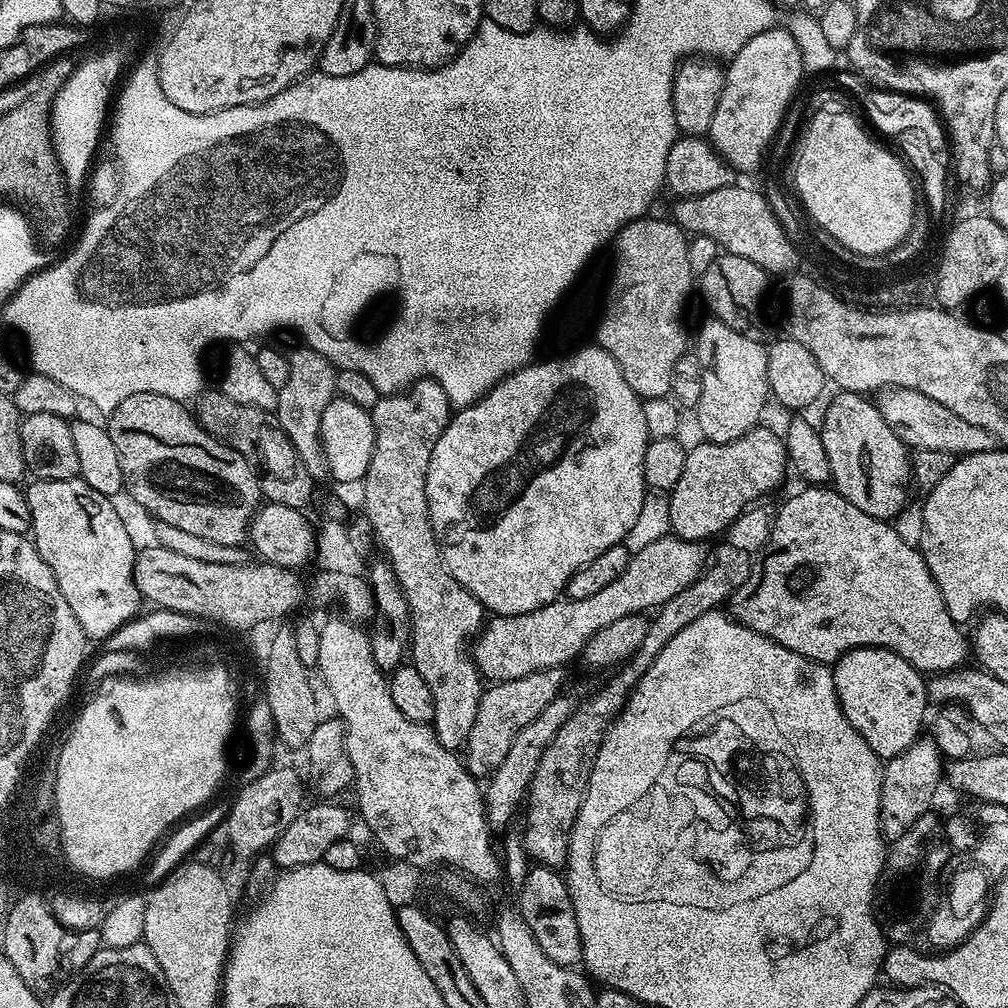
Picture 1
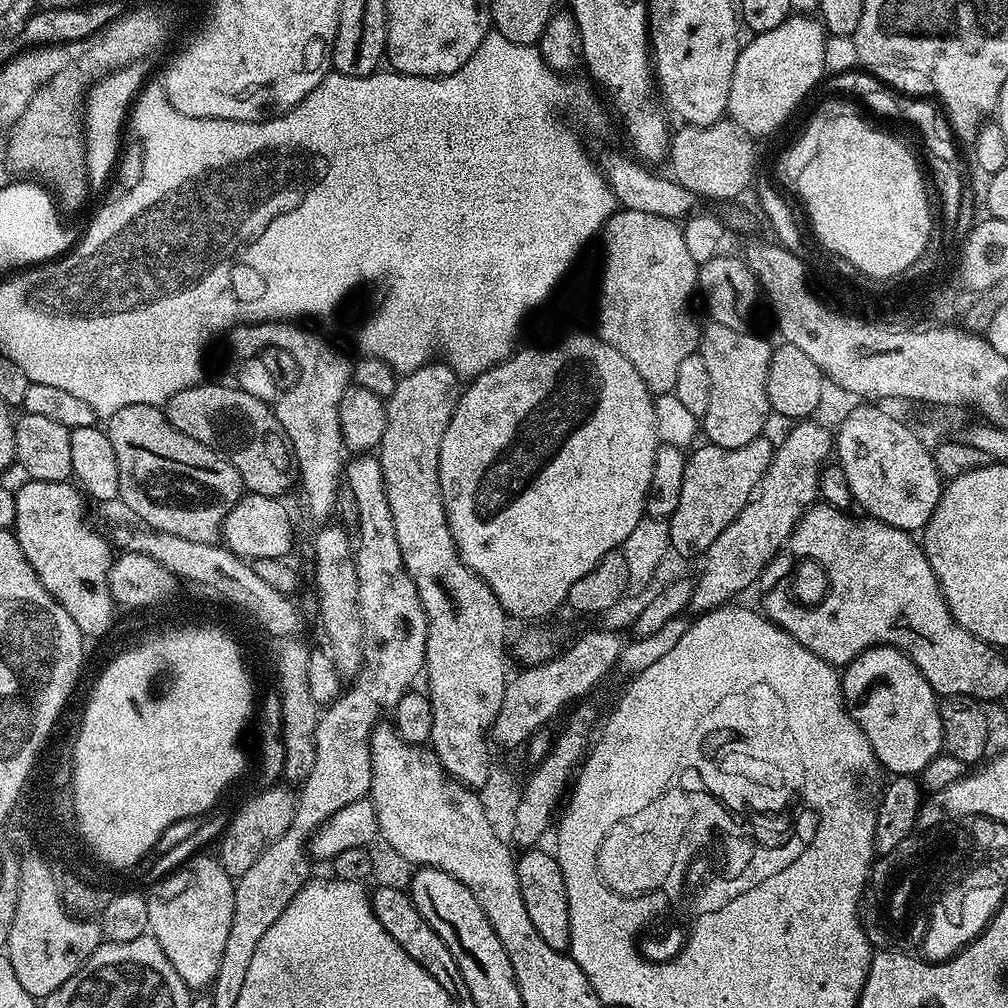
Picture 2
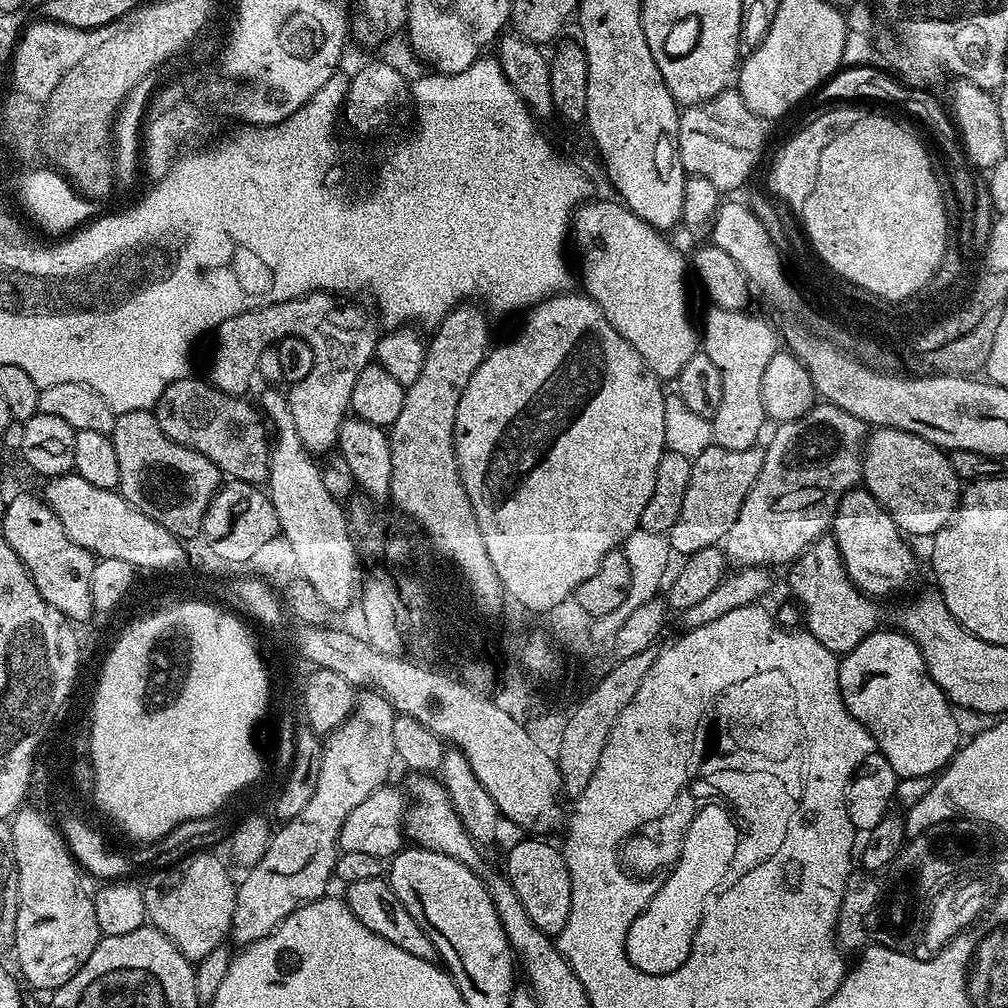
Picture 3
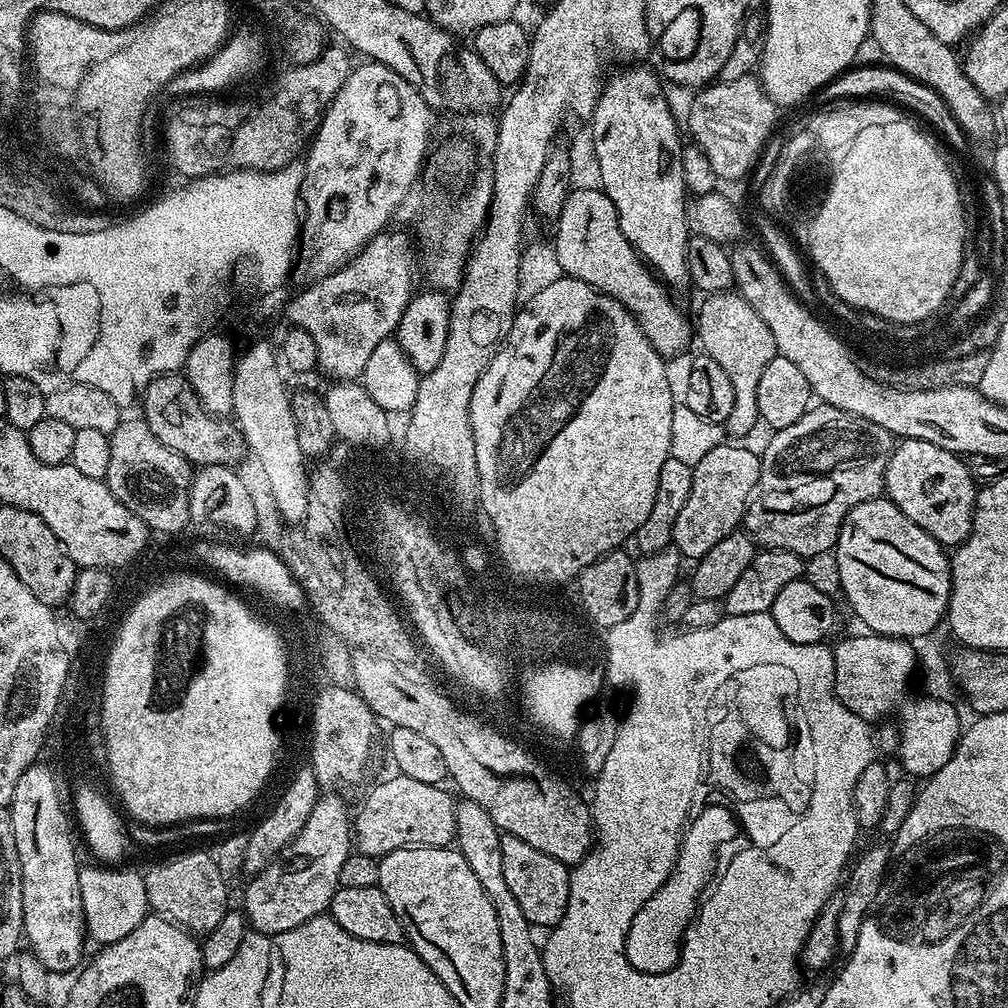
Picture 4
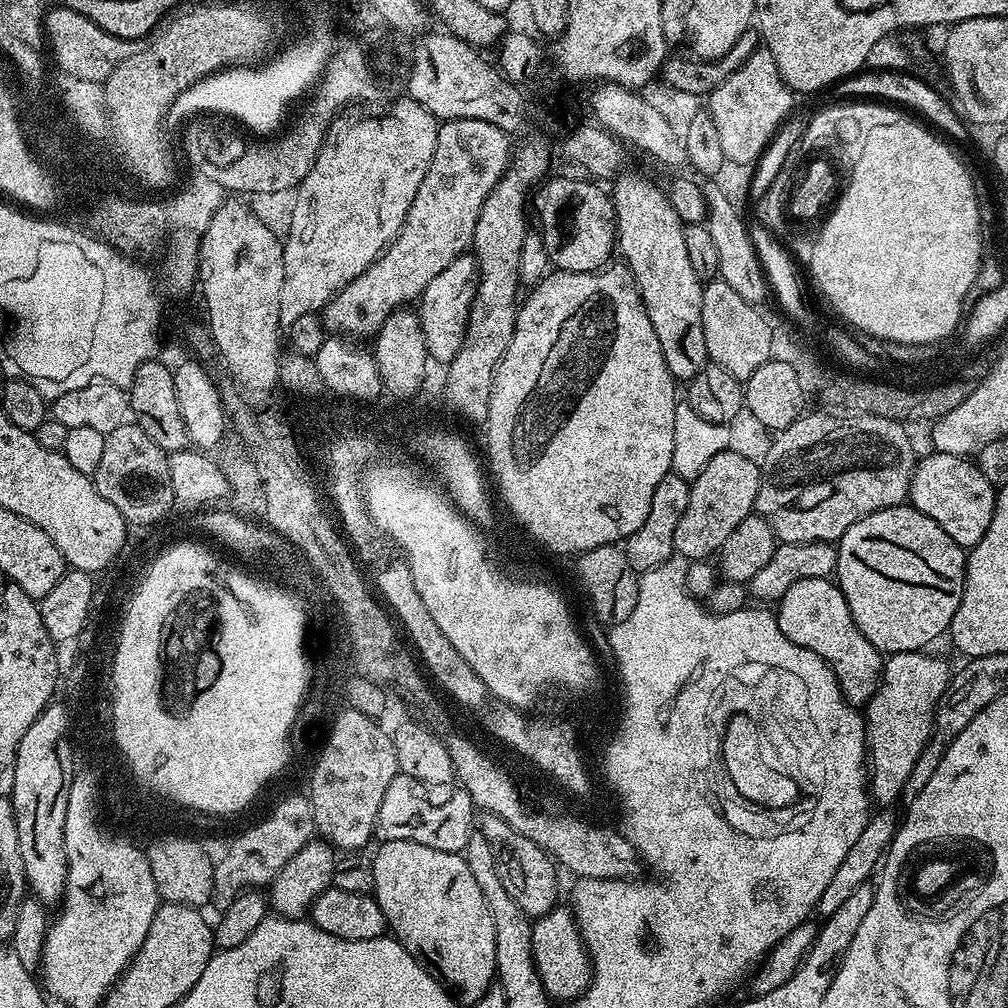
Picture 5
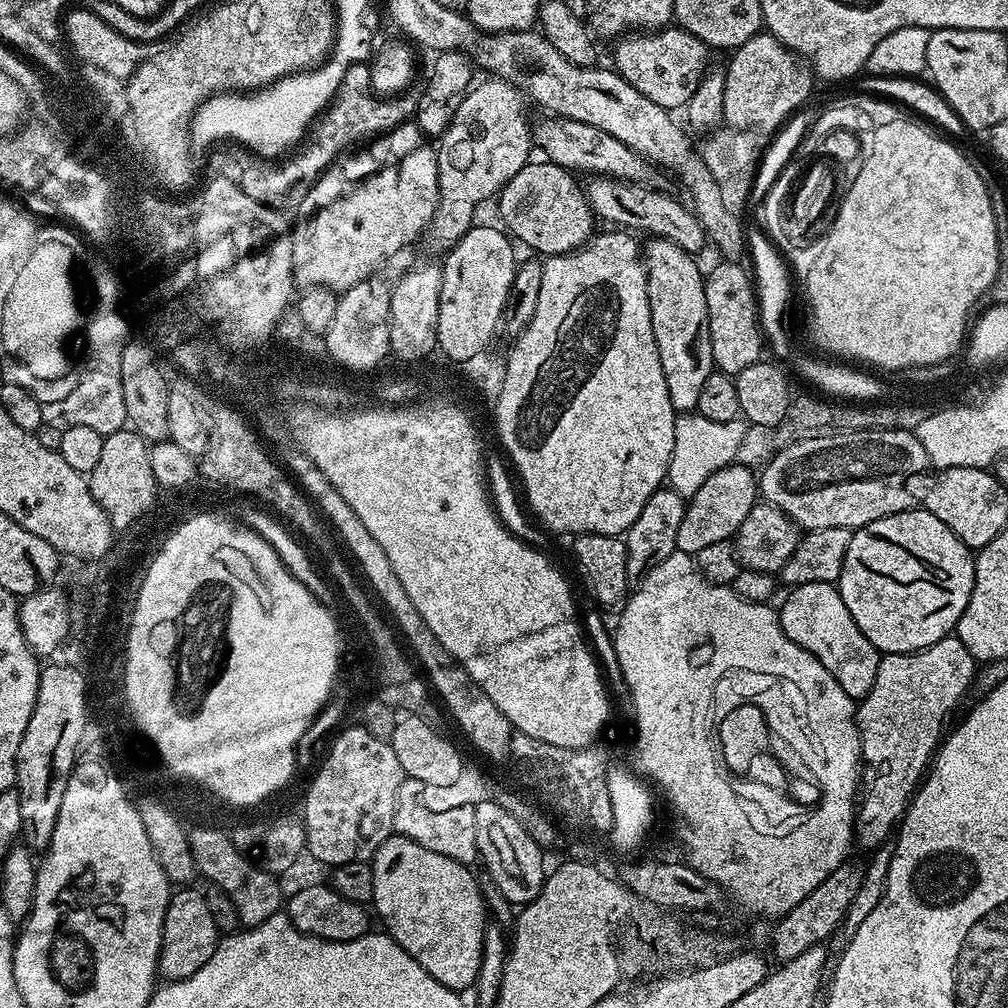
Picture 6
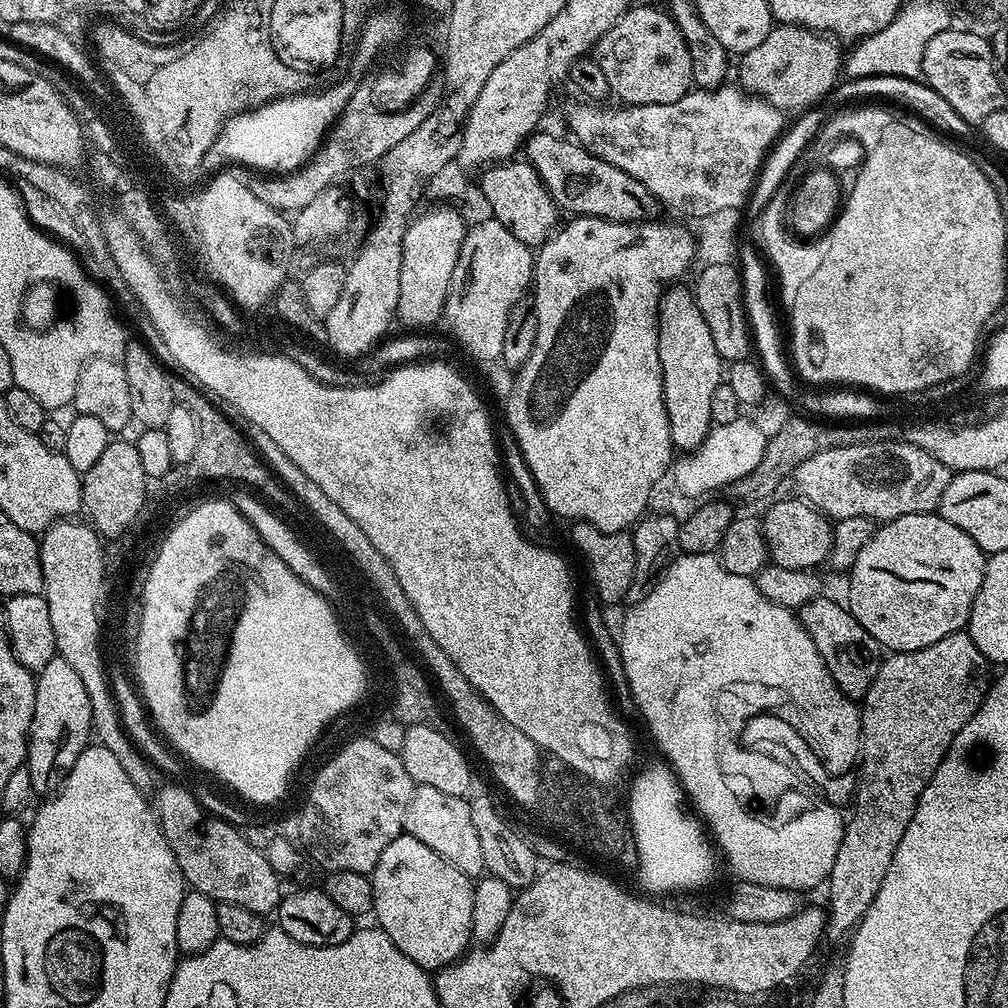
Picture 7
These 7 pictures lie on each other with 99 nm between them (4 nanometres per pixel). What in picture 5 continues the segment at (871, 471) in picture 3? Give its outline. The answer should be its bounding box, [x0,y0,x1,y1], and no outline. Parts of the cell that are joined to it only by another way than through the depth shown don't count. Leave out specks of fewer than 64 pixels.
[908,450,997,550]

